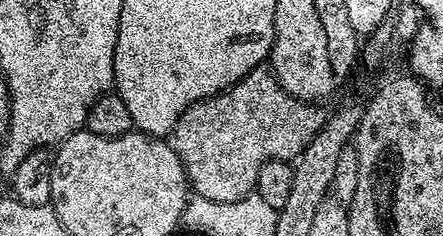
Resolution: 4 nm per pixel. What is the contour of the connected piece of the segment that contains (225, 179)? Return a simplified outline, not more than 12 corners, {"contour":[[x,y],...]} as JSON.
{"contour":[[264,67],[199,100],[171,143],[192,191],[233,203],[296,161],[327,112]]}

